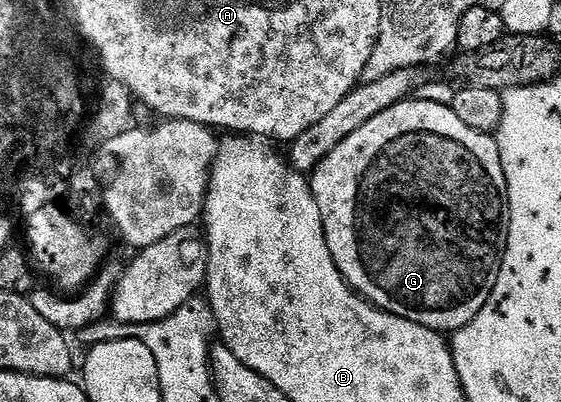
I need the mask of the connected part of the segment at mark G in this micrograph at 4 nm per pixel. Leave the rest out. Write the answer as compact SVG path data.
M408 98L377 114L377 118L365 122L361 130L353 130L353 134L349 134L336 150L315 167L309 183L318 210L321 211L326 242L329 243L336 266L347 279L347 283L376 307L392 312L395 316L404 316L409 322L423 324L434 332L454 334L473 322L485 302L489 302L507 249L507 183L501 166L499 142L494 135L465 126L465 122L461 122L461 118L457 118L457 114L453 114L450 107L433 101Z

